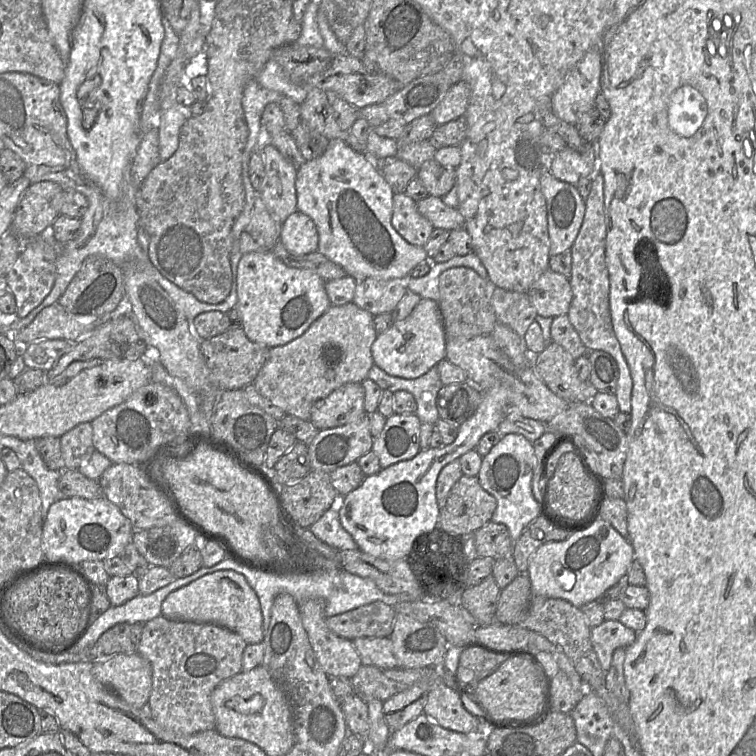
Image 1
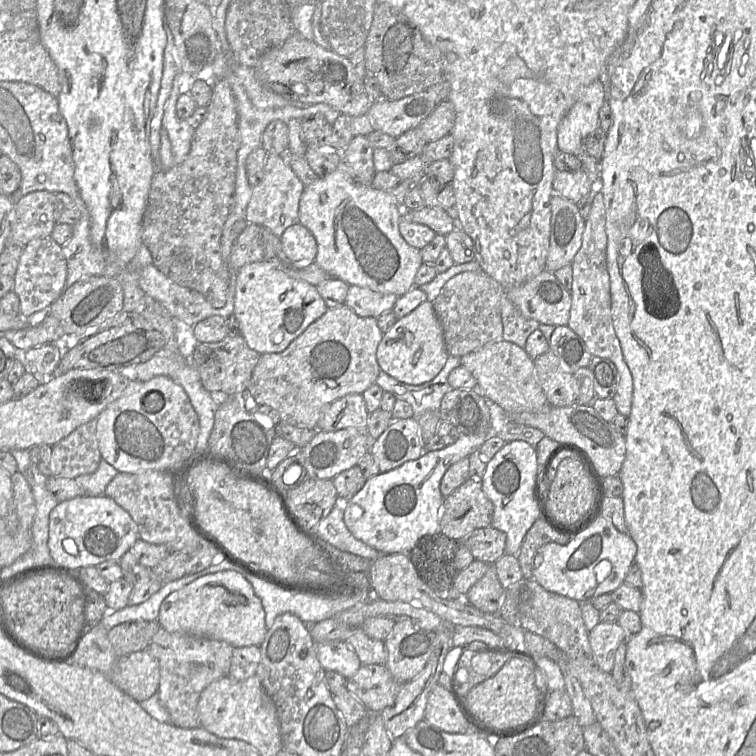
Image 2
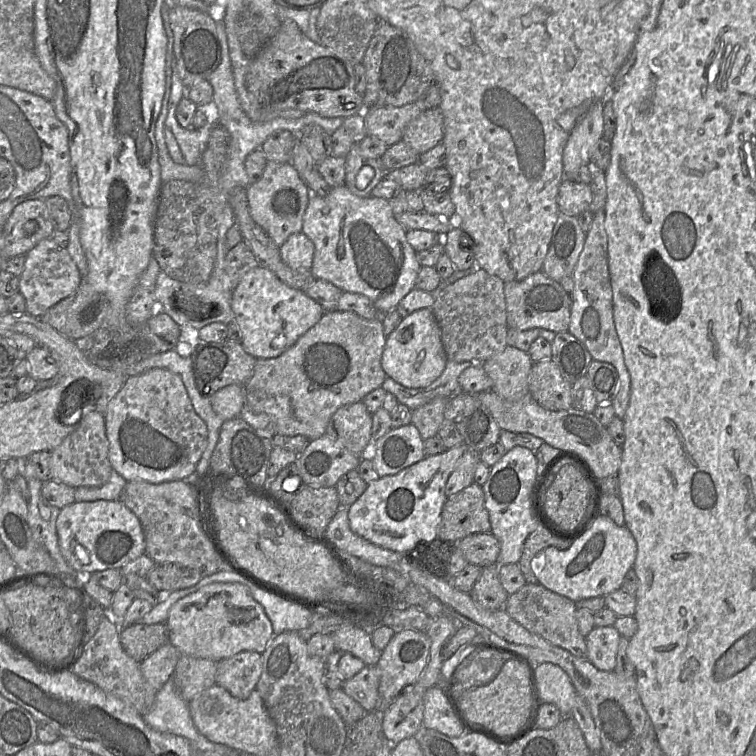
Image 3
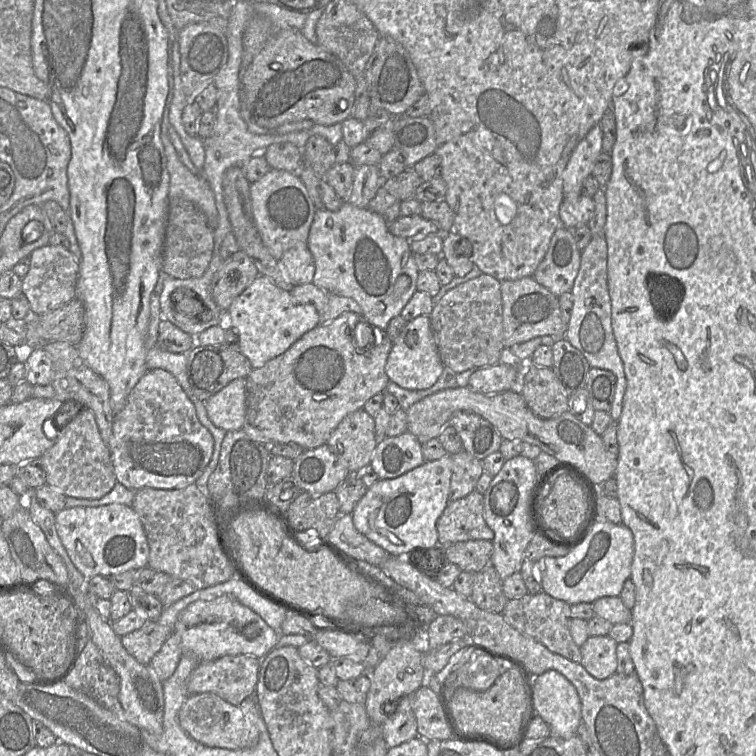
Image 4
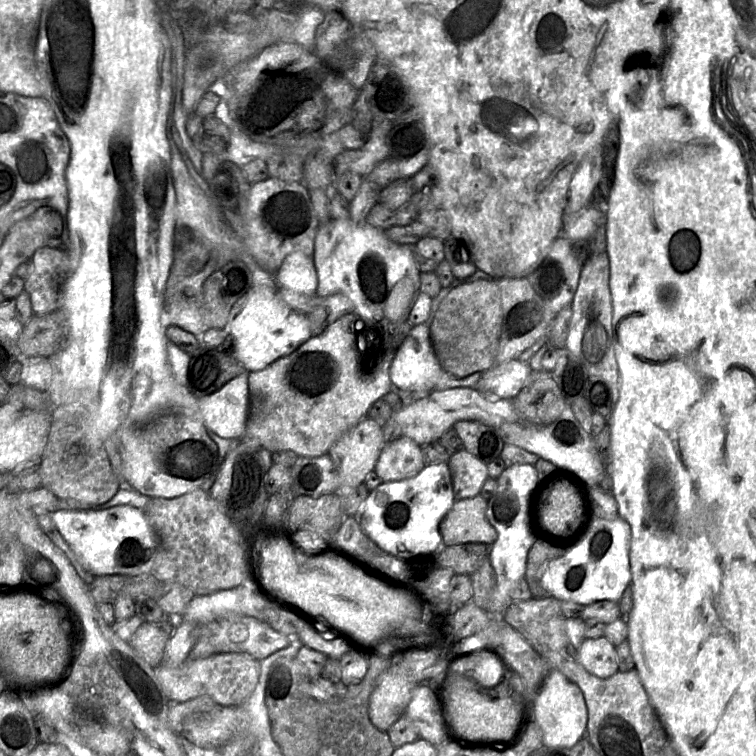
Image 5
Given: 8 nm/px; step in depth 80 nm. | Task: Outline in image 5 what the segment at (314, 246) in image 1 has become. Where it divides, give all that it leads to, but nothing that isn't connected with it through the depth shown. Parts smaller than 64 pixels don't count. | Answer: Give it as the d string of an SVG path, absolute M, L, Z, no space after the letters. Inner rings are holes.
M302 252L289 254L285 257L276 273L276 282L280 288L286 288L305 295L315 295L318 277L313 258Z

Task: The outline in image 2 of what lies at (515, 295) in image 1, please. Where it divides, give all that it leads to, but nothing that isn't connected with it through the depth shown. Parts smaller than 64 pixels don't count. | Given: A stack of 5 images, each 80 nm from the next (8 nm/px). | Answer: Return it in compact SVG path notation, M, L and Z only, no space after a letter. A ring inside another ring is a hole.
M506 293L501 297L501 318L503 340L512 342L521 348L525 348L528 337L539 329L540 325L536 320L525 318Z

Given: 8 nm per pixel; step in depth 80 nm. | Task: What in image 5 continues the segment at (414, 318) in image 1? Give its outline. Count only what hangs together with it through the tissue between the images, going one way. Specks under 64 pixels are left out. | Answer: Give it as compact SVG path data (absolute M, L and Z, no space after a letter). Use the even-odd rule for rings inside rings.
M415 325L391 364L392 383L397 388L405 390L428 390L439 379L441 370L442 367L432 347L429 325Z

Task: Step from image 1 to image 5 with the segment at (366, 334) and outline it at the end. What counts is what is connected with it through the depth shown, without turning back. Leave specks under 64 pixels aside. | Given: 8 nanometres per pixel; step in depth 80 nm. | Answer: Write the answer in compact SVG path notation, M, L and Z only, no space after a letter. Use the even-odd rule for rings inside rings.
M356 313L345 314L329 325L323 333L310 337L293 353L279 358L265 369L250 372L249 407L244 436L254 437L270 452L292 451L299 457L319 457L329 453L331 446L347 431L368 417L370 406L391 390L390 363L395 347L387 345L384 331L377 327L379 341L361 339L361 329L370 330Z

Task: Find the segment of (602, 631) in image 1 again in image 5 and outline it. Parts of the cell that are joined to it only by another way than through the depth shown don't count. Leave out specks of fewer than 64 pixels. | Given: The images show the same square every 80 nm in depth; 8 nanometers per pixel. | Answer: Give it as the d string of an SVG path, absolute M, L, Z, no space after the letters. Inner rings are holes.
M605 637L585 639L578 649L577 662L601 679L607 679L619 671L616 647Z

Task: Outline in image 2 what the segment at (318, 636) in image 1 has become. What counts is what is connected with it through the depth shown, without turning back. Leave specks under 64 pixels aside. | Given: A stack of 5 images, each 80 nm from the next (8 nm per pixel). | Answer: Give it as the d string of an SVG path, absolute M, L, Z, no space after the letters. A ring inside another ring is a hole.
M345 641L316 643L317 658L325 671L351 678L362 666L357 654Z

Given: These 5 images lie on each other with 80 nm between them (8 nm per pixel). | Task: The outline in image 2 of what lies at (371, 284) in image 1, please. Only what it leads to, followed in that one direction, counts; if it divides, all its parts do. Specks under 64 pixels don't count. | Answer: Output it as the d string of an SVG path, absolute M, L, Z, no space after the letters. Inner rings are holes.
M353 285L349 287L344 304L361 317L377 318L392 310L397 299L395 294L385 294Z

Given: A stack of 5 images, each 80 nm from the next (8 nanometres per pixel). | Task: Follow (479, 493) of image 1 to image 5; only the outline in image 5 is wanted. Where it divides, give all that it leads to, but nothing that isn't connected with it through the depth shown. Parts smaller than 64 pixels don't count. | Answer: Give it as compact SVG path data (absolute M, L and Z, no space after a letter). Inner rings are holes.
M480 494L455 501L439 523L444 545L483 543L492 545L497 533L486 517L487 501Z

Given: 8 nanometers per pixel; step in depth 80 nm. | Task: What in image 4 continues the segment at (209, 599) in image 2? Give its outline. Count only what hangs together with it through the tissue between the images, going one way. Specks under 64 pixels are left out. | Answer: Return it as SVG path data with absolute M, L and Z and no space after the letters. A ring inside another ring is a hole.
M229 596L189 604L178 615L172 630L180 635L184 652L196 655L200 662L241 654L264 658L279 640L275 630L258 614Z

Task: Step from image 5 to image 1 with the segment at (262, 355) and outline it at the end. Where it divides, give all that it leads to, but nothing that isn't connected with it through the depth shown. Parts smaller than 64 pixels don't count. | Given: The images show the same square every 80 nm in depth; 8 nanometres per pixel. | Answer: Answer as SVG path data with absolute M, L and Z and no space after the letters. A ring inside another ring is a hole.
M272 251L243 254L238 264L237 308L246 336L267 348L300 337L332 305L325 282L312 270L287 266Z

